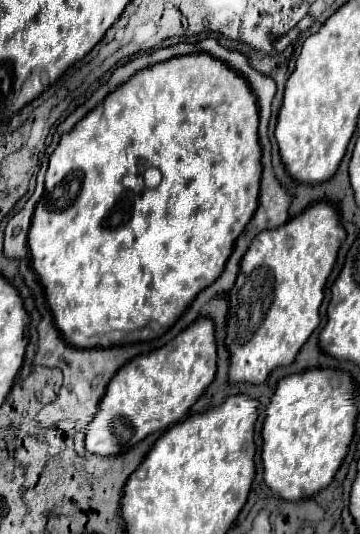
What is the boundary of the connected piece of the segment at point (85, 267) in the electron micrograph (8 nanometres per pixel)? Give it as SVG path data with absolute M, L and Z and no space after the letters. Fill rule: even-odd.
M192 53L192 55L168 59L164 63L156 63L148 69L138 71L116 91L112 91L96 109L92 109L82 121L78 121L72 131L62 135L56 151L50 157L50 165L46 173L46 189L42 199L38 201L30 225L28 247L30 247L32 269L38 275L40 283L44 285L44 293L62 339L66 339L66 343L70 343L72 347L82 347L82 349L116 347L116 345L154 339L156 337L154 331L150 331L148 327L152 323L160 327L174 325L176 319L184 313L184 309L192 303L192 299L206 285L210 285L214 279L220 277L224 263L232 253L232 245L236 237L244 231L244 227L248 225L250 217L258 207L260 171L262 165L260 165L260 143L258 143L258 105L254 93L250 91L246 79L242 79L236 71L232 71L228 65L214 59L212 55ZM148 167L158 167L162 173L162 183L154 189L148 189L144 185L144 171ZM110 331L126 331L134 335L108 335Z

